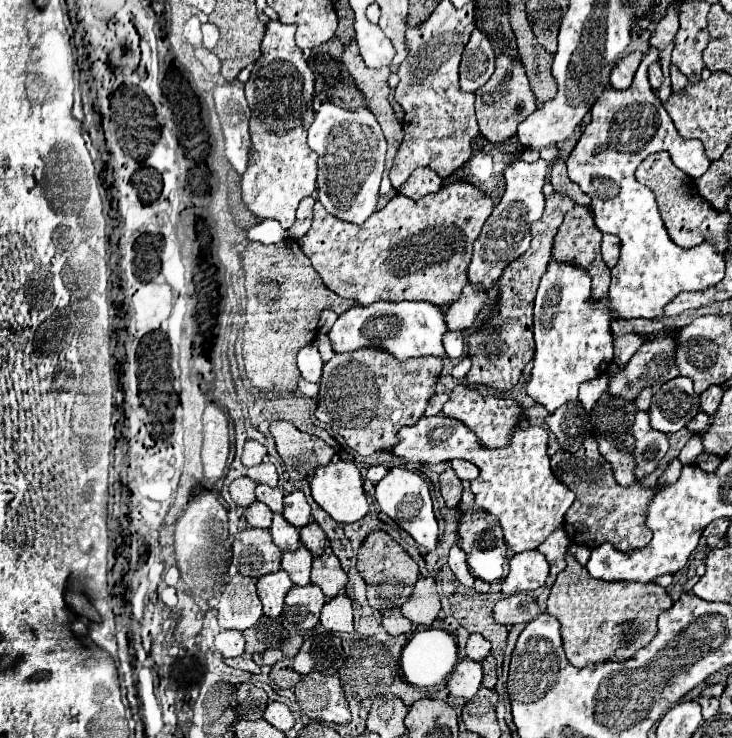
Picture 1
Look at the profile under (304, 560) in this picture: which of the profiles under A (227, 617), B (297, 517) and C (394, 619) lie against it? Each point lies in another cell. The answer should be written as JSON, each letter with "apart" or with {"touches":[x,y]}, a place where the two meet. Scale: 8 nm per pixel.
{"A":"apart","B":"apart","C":"apart"}

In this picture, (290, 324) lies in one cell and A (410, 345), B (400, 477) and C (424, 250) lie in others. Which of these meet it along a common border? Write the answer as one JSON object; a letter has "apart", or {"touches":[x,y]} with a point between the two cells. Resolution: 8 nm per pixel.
{"A":{"touches":[346,309]},"B":"apart","C":{"touches":[320,275]}}

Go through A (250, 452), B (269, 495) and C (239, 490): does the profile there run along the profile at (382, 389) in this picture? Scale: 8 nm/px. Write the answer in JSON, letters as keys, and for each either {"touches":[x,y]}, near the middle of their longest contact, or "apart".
{"A":"apart","B":"apart","C":"apart"}

